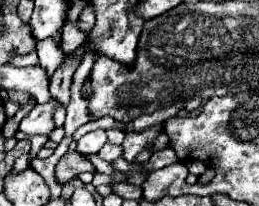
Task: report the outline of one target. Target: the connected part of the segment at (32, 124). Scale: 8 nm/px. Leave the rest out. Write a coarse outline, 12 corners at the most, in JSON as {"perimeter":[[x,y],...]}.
{"perimeter":[[57,98],[37,104],[19,124],[23,134],[49,136],[55,130]]}

